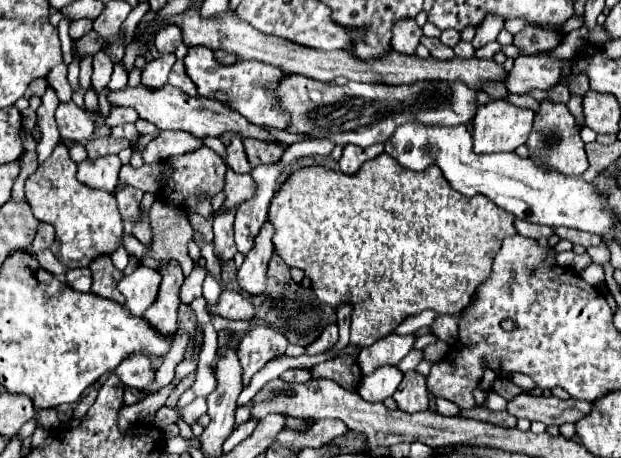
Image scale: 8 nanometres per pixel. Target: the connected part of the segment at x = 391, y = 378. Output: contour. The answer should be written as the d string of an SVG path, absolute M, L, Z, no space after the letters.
M382 366L370 376L362 376L362 382L358 386L358 394L368 402L384 402L390 398L398 384L402 382L402 372L396 366Z

